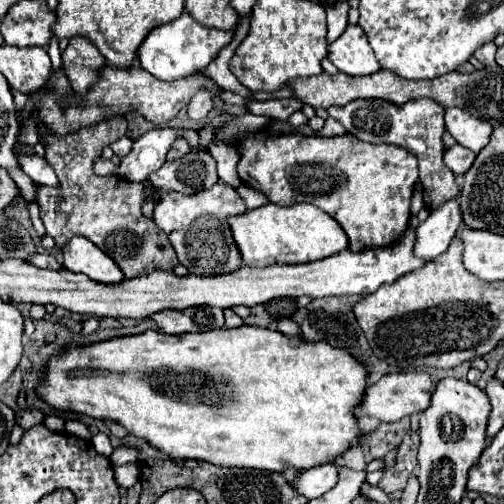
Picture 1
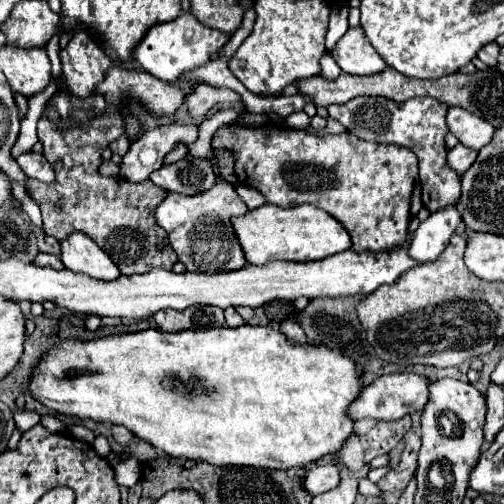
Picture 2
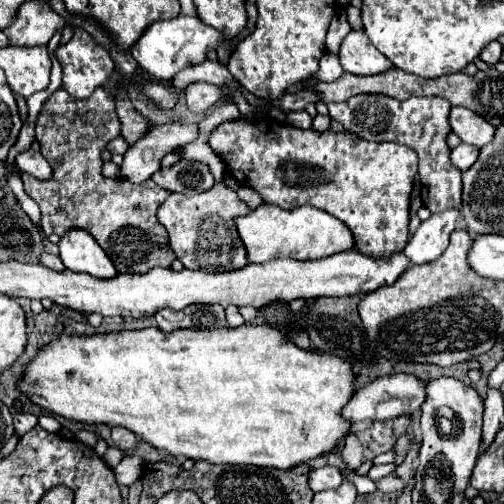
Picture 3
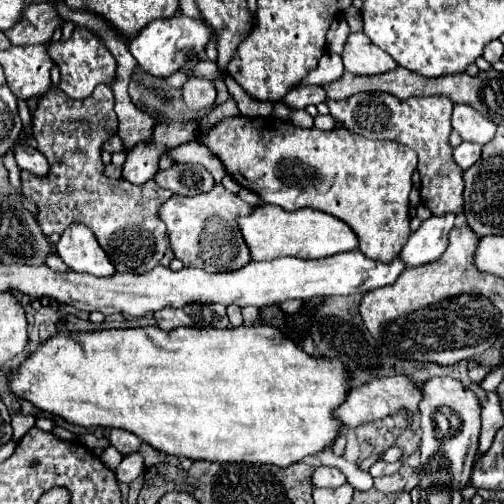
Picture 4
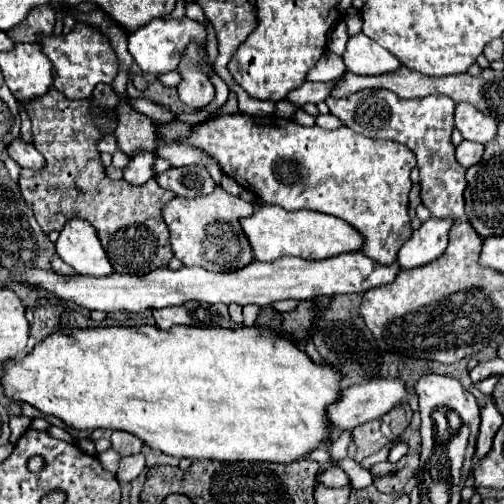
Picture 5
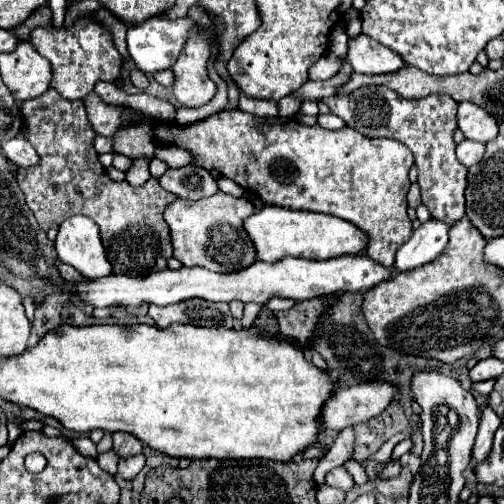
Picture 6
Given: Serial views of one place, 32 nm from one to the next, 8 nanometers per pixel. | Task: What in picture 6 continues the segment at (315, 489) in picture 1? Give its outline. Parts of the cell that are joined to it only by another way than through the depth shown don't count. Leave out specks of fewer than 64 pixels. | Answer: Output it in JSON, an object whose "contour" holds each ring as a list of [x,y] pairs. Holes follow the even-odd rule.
{"contour":[[[338,466],[338,468],[334,468],[334,470],[328,472],[326,484],[348,492],[348,490],[352,490],[352,486],[354,486],[354,478],[350,476],[350,472],[348,472],[344,466]]]}

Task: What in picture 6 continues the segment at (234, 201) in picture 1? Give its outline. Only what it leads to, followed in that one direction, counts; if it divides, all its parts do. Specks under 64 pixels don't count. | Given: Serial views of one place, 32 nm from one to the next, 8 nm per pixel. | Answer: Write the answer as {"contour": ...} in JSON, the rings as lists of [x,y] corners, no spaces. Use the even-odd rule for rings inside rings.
{"contour":[[[216,192],[210,198],[202,198],[202,200],[182,200],[176,198],[164,212],[164,220],[170,226],[170,234],[172,234],[172,246],[174,246],[174,258],[180,260],[184,266],[200,266],[212,272],[238,272],[242,268],[248,268],[256,262],[256,248],[250,240],[250,236],[246,234],[242,222],[244,218],[248,218],[250,214],[254,214],[254,204],[246,198],[234,198],[228,196],[224,192]]]}

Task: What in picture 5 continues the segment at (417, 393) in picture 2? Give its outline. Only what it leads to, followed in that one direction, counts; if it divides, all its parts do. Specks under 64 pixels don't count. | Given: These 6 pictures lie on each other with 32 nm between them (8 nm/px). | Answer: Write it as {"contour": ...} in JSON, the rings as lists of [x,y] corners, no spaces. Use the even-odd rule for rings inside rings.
{"contour":[[[376,378],[376,380],[370,380],[368,384],[358,384],[358,386],[344,388],[340,392],[340,400],[336,400],[336,404],[328,406],[328,420],[330,420],[330,426],[336,428],[336,430],[346,430],[346,428],[352,430],[358,424],[361,425],[367,423],[368,420],[376,420],[376,418],[384,416],[386,412],[390,412],[394,406],[398,406],[402,402],[410,402],[412,411],[419,411],[416,392],[408,390],[402,380],[398,380],[398,378],[386,378],[386,380]]]}

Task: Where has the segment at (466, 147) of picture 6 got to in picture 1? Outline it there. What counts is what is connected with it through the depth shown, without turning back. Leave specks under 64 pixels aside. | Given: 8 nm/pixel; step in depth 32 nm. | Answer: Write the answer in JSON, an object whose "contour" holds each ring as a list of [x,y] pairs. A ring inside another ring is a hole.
{"contour":[[[454,144],[452,148],[446,150],[446,154],[444,154],[444,164],[460,178],[460,176],[464,176],[464,172],[472,166],[474,158],[476,158],[476,154],[474,154],[472,150],[468,150],[468,148],[460,146],[460,144]]]}

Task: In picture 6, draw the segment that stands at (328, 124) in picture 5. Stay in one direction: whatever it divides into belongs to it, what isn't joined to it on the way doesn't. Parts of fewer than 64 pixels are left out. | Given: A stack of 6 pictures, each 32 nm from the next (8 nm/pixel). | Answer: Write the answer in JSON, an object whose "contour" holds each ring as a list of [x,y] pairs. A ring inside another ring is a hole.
{"contour":[[[326,114],[326,116],[318,116],[318,124],[322,126],[322,128],[326,128],[326,130],[340,130],[340,128],[344,128],[344,122],[336,116],[336,114]]]}

